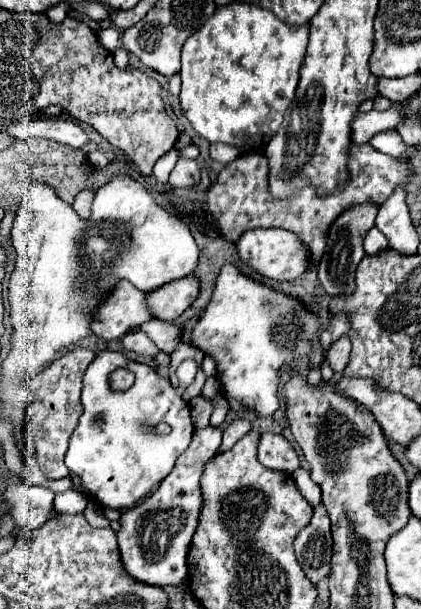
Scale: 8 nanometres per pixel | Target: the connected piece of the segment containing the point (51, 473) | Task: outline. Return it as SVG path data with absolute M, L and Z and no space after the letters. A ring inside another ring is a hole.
M75 347L67 351L63 357L55 359L45 371L37 375L37 391L35 401L31 405L31 417L27 419L27 441L37 453L37 465L47 479L63 479L69 477L71 471L65 467L63 457L69 447L69 439L73 429L79 423L83 403L81 403L81 389L83 389L83 375L89 363L95 359L95 353L85 347Z

